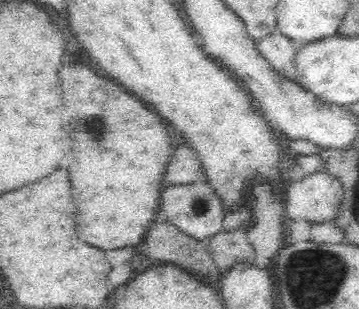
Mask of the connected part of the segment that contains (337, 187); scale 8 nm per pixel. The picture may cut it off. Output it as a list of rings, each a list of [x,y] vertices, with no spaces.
[[[323,168],[289,182],[284,214],[287,219],[333,220],[341,202],[343,183]]]

